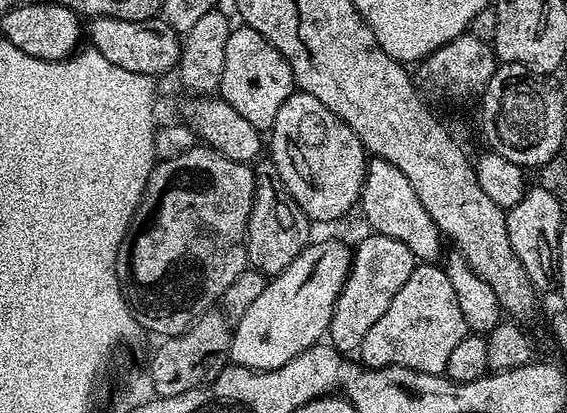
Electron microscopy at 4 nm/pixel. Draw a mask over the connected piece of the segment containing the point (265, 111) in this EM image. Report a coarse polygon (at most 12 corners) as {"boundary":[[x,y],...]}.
{"boundary":[[234,27],[220,99],[272,129],[295,90],[293,71],[263,34]]}

